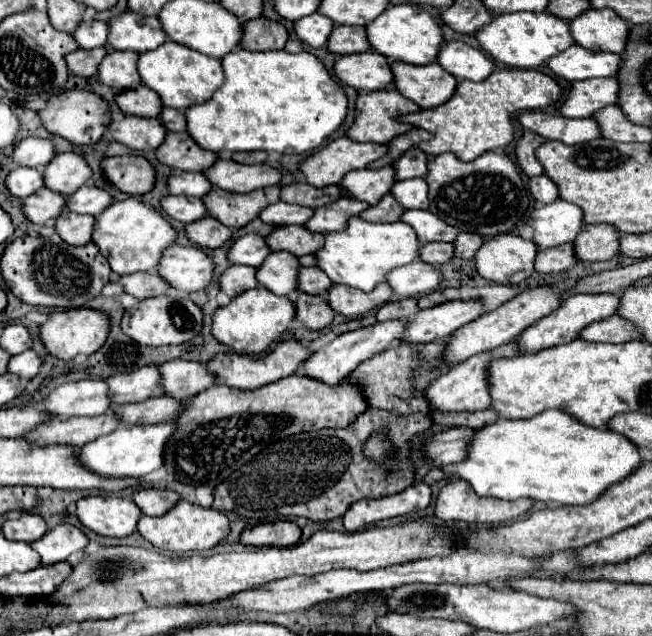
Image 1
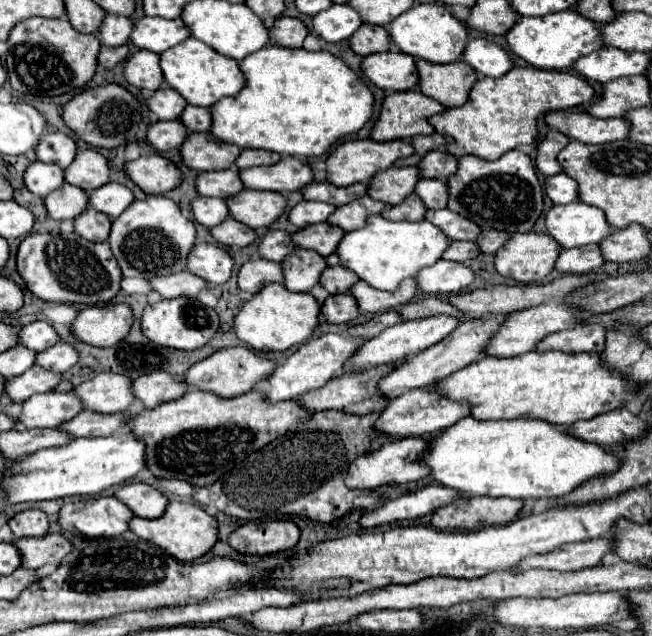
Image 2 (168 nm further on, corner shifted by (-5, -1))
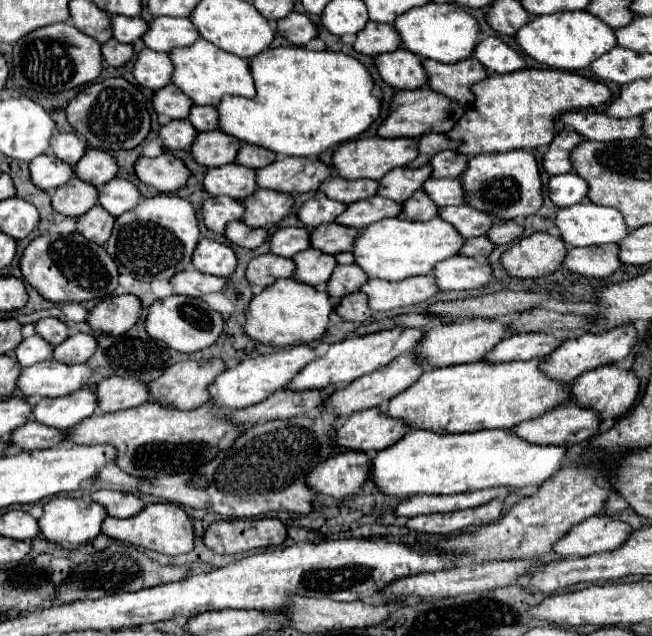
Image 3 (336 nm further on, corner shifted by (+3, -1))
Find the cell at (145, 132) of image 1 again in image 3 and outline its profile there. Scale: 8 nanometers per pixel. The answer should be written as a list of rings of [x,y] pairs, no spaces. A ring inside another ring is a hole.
[[[172,120],[162,126],[160,136],[168,150],[188,150],[198,136],[198,130],[188,120]]]

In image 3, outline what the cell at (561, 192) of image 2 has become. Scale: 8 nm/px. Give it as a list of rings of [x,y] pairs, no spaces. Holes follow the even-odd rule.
[[[576,172],[552,176],[548,182],[548,196],[560,208],[574,206],[574,204],[586,200],[588,182],[584,178],[580,178]]]

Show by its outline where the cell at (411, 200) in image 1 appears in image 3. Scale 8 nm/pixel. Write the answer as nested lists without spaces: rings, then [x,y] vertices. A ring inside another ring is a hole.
[[[430,178],[428,182],[424,182],[424,190],[428,192],[428,196],[432,196],[436,206],[440,206],[440,208],[466,204],[464,186],[462,186],[460,178],[442,178],[442,180]]]

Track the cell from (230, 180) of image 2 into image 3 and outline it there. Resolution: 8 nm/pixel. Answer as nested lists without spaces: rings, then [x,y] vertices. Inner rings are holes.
[[[236,162],[210,168],[204,178],[204,188],[210,196],[230,196],[230,198],[248,198],[256,186],[256,170],[240,166]]]

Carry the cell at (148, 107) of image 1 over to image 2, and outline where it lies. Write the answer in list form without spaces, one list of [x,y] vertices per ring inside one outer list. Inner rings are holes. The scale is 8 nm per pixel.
[[[160,88],[152,96],[146,98],[146,106],[160,120],[176,120],[182,114],[186,102],[184,102],[184,98],[180,98],[180,94],[176,90]]]

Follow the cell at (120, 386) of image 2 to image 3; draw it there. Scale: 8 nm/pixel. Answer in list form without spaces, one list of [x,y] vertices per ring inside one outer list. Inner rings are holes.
[[[78,390],[62,398],[40,398],[32,406],[32,416],[44,426],[56,430],[68,430],[74,424],[80,424],[84,418],[92,416],[96,410],[96,394],[92,390]]]

